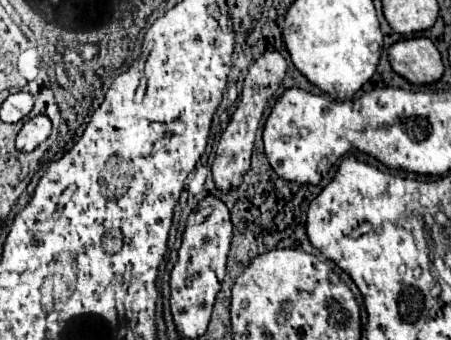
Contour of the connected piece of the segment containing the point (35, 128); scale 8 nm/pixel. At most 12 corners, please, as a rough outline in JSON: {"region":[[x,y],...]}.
{"region":[[46,115],[28,119],[16,137],[16,149],[34,151],[50,137]]}

